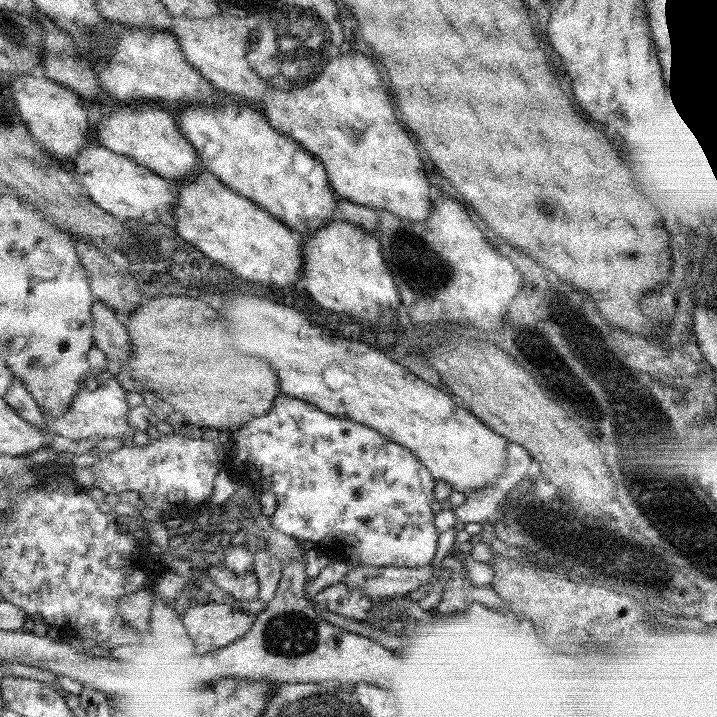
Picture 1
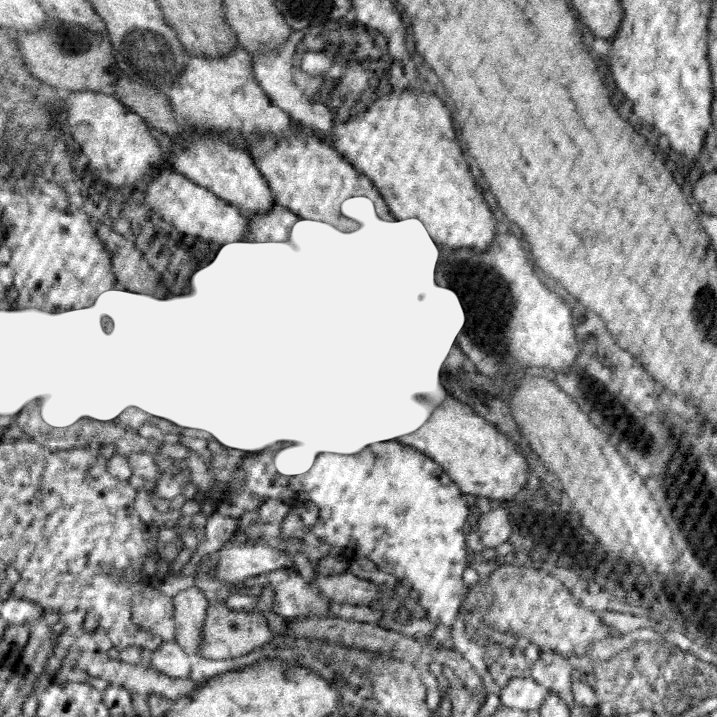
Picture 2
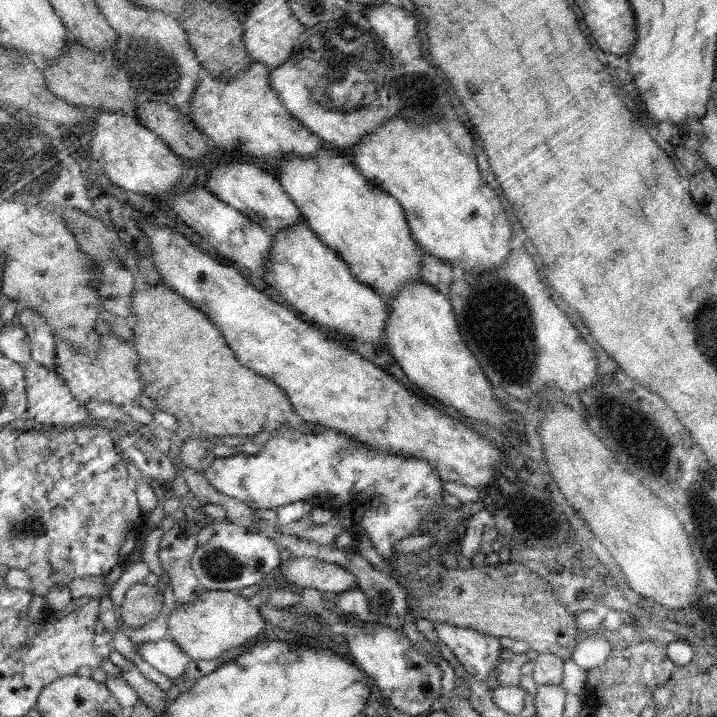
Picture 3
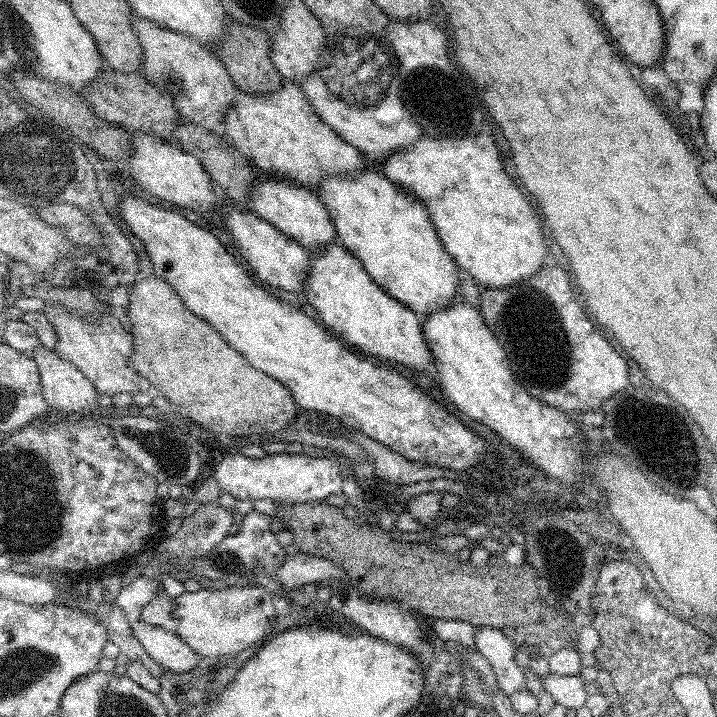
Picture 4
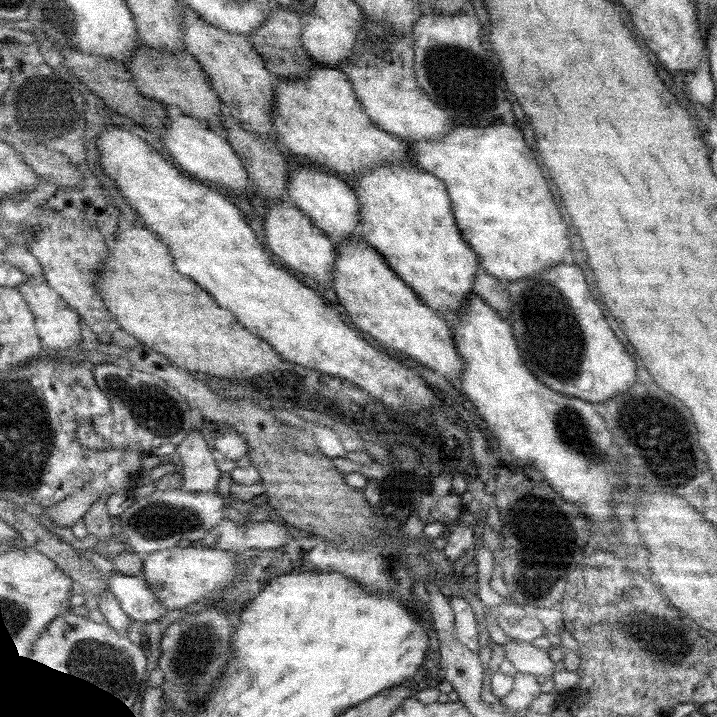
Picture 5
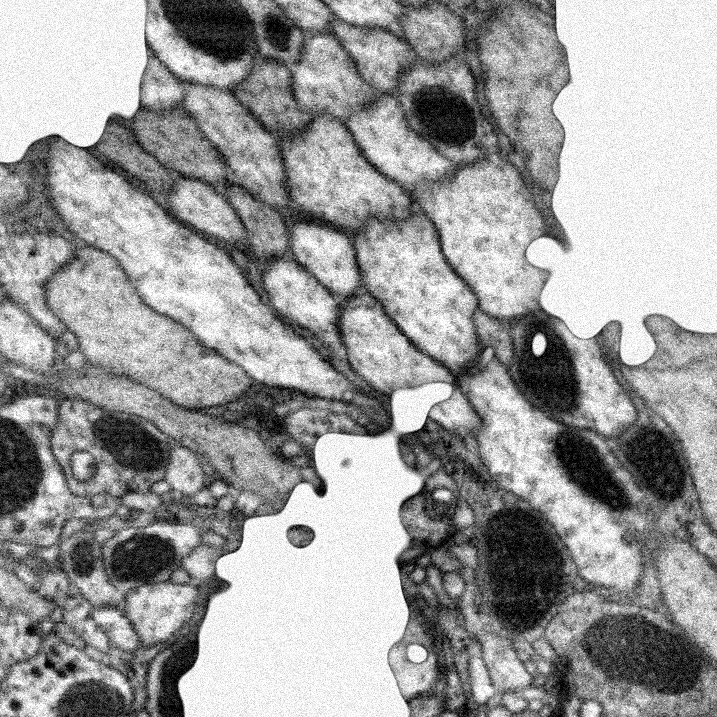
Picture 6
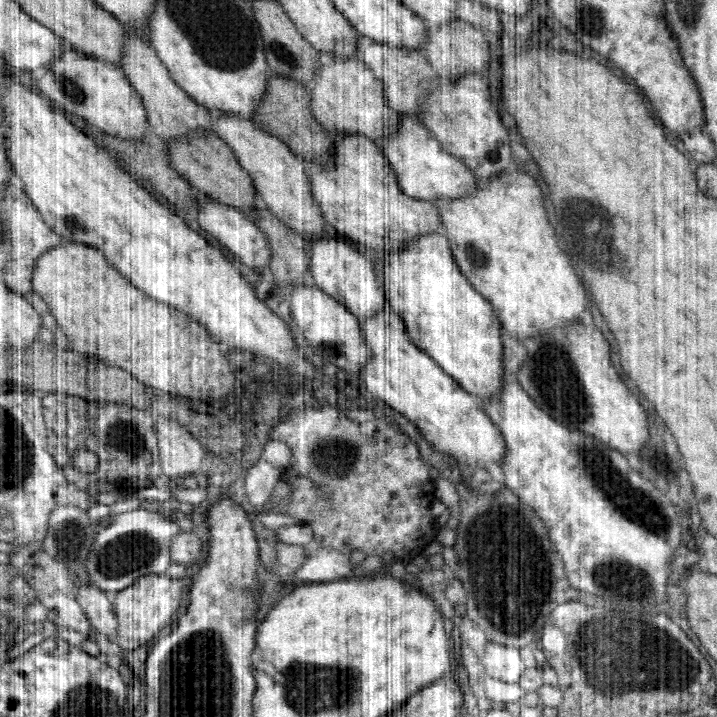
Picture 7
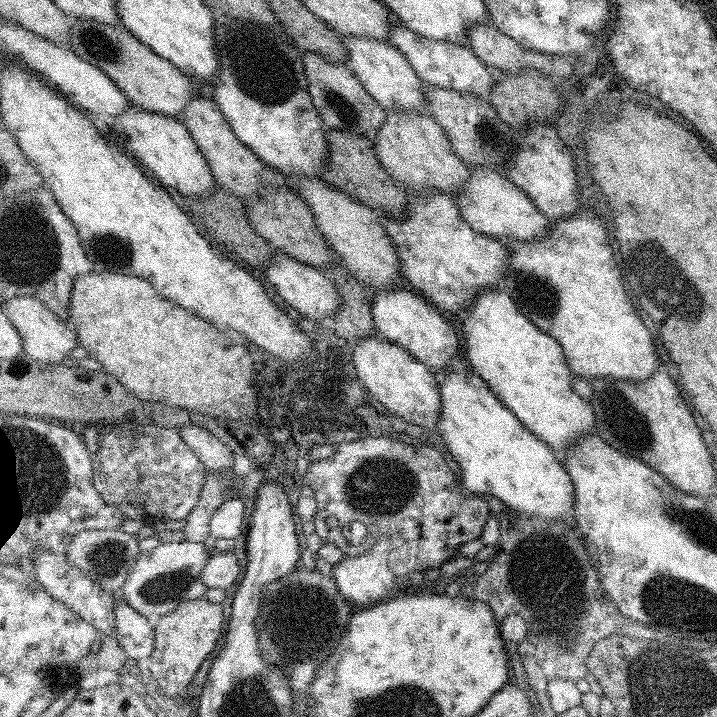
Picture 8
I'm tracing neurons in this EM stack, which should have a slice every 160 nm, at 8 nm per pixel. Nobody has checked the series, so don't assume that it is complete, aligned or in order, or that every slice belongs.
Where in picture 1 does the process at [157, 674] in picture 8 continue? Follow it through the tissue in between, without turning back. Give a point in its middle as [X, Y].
[214, 626]

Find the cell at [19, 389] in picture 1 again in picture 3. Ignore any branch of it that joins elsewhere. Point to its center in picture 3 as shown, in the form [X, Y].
[44, 343]

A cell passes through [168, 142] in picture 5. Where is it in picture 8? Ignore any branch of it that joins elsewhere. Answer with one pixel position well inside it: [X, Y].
[313, 293]

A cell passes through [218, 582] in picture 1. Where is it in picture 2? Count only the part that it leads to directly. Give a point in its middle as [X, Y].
[293, 597]

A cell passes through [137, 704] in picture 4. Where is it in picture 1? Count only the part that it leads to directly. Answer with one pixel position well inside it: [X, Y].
[43, 707]

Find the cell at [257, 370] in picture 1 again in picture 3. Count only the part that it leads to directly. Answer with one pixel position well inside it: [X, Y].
[186, 368]

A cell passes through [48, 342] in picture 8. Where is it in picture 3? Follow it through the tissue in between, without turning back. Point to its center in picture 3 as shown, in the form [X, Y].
[51, 401]

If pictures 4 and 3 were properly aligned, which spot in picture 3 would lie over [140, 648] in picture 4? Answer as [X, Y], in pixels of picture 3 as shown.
[117, 645]

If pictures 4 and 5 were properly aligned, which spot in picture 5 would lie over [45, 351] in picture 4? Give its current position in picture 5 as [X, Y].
[45, 302]

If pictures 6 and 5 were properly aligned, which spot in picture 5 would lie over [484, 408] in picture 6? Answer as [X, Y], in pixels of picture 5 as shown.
[498, 382]

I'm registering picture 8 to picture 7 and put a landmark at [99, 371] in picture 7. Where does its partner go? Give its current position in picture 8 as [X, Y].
[148, 405]

